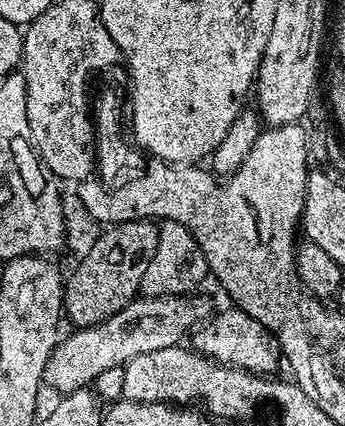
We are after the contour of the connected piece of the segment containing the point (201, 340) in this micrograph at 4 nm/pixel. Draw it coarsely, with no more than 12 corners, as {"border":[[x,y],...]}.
{"border":[[235,307],[195,330],[197,353],[234,369],[272,375],[276,338]]}

